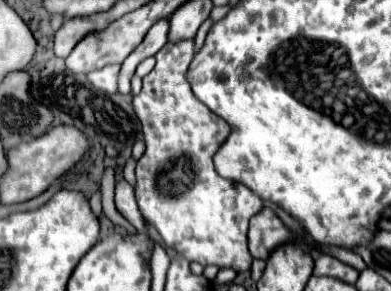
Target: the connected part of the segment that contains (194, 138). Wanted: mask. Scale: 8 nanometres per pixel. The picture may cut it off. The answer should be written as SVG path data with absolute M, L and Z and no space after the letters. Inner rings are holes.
M184 40L184 44L178 44L172 48L172 44L166 44L156 56L154 70L144 78L142 92L134 98L134 112L138 120L142 122L146 152L138 160L136 166L136 202L140 206L142 216L148 224L156 228L162 242L168 248L174 248L182 256L186 256L190 262L200 262L202 266L216 264L216 266L228 266L236 272L250 270L252 256L248 252L246 244L246 232L248 222L254 214L262 210L262 200L250 192L248 186L242 182L226 180L222 178L214 168L214 154L218 152L220 144L228 138L228 124L216 116L208 106L204 106L194 94L186 80L186 72L190 68L190 62L194 58L192 40Z

